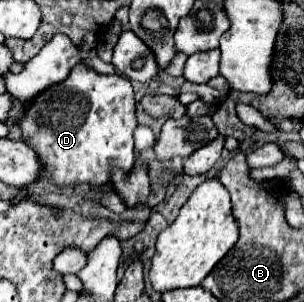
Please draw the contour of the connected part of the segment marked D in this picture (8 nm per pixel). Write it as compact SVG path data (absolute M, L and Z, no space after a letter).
M82 63L72 69L66 81L44 91L24 111L24 119L20 121L24 141L38 153L44 165L42 179L48 179L62 187L78 185L78 183L88 183L88 185L110 183L112 169L122 169L124 173L128 173L136 161L136 151L134 151L136 125L138 125L136 103L130 81L122 75L98 75L92 69L86 69Z

